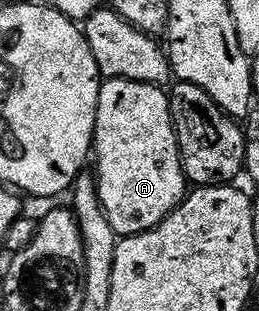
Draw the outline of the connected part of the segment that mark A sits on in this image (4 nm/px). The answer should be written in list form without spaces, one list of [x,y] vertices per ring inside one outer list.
[[[106,77],[99,87],[99,99],[95,107],[92,152],[97,153],[95,178],[98,198],[101,200],[107,223],[121,237],[132,237],[161,222],[185,197],[187,182],[181,166],[181,152],[173,130],[169,110],[169,94],[162,86],[139,83],[131,79]]]

